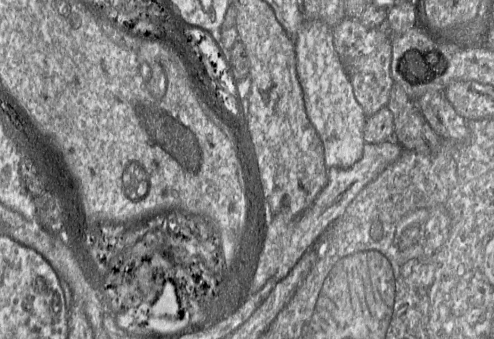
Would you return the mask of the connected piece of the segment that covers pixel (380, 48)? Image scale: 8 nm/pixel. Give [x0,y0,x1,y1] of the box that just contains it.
[332,18,394,117]

